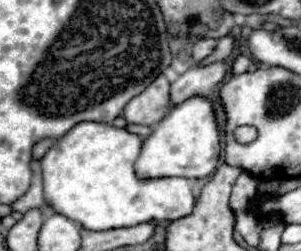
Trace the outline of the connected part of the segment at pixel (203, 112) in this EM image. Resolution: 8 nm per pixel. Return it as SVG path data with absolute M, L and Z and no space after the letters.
M195 95L195 99L187 99L175 105L161 123L153 129L153 133L145 139L141 155L135 163L137 177L195 177L203 179L211 175L219 163L221 141L219 141L219 125L213 103Z

